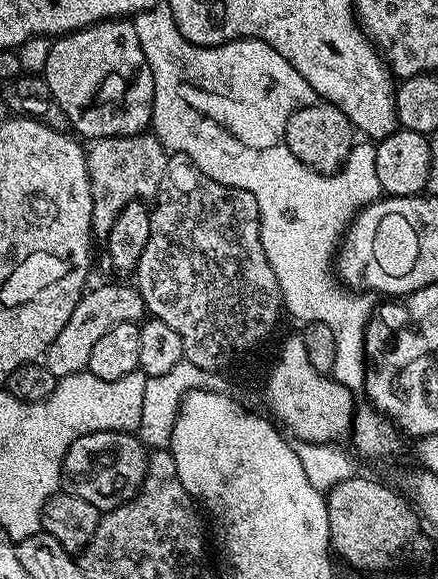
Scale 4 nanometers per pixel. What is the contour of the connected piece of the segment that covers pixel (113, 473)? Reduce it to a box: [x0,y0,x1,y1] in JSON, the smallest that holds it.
[61,431,148,513]

